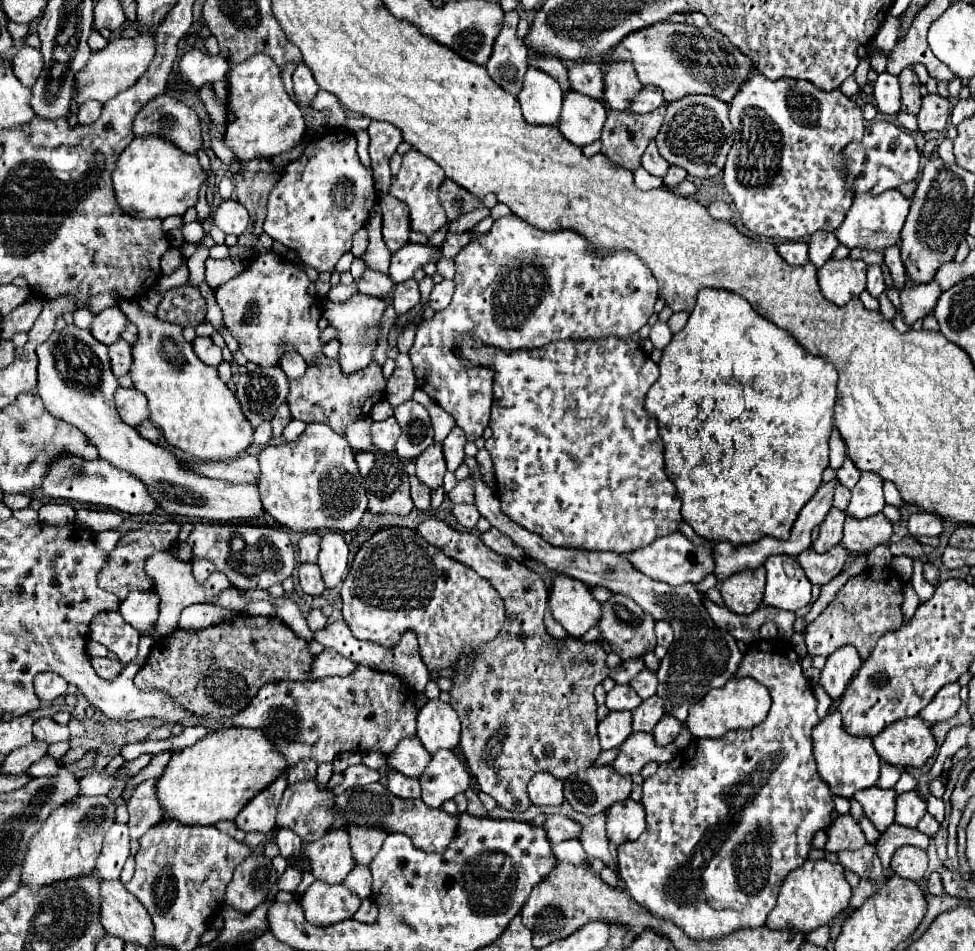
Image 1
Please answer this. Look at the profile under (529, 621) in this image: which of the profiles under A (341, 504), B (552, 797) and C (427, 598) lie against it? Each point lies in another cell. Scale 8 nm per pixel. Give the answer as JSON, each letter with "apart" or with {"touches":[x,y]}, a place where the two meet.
{"A":"apart","B":{"touches":[533,776]},"C":{"touches":[481,577]}}

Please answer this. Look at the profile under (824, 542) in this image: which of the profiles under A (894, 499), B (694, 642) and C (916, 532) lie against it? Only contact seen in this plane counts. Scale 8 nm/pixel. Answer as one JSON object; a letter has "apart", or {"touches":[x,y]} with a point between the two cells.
{"A":"apart","B":"apart","C":"apart"}

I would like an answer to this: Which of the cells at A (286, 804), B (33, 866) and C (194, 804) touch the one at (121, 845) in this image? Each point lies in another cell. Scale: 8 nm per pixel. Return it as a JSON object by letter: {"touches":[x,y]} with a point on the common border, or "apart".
{"A":"apart","B":{"touches":[102,845]},"C":"apart"}

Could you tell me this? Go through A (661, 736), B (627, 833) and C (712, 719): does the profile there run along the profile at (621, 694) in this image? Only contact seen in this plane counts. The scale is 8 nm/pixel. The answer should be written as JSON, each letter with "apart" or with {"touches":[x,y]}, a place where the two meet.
{"A":"apart","B":"apart","C":"apart"}

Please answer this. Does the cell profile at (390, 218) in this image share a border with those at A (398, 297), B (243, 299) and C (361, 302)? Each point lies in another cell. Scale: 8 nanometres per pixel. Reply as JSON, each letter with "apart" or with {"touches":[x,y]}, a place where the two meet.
{"A":"apart","B":"apart","C":"apart"}

